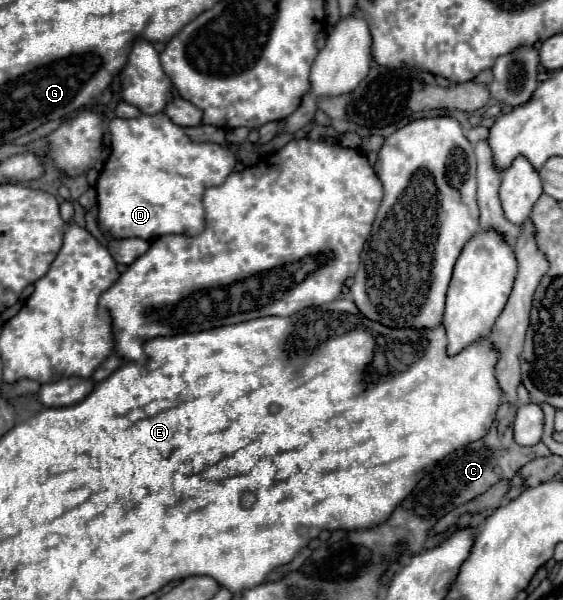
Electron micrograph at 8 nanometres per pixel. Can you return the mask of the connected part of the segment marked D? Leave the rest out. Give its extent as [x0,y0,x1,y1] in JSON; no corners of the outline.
[96,113,236,241]

